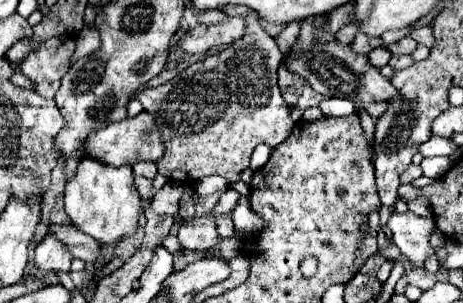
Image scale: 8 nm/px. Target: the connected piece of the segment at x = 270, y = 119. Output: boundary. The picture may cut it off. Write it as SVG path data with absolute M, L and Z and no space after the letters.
M256 19L256 35L244 35L230 47L208 55L206 59L190 65L172 81L154 87L154 89L140 89L138 99L148 113L154 115L160 123L162 139L166 145L166 153L162 159L156 161L158 173L176 179L176 173L184 173L184 179L198 181L202 177L220 175L228 181L240 181L240 173L250 167L250 155L256 145L266 143L272 149L278 147L282 141L288 139L294 121L290 119L290 107L286 105L280 89L278 89L278 67L282 63L282 53Z

